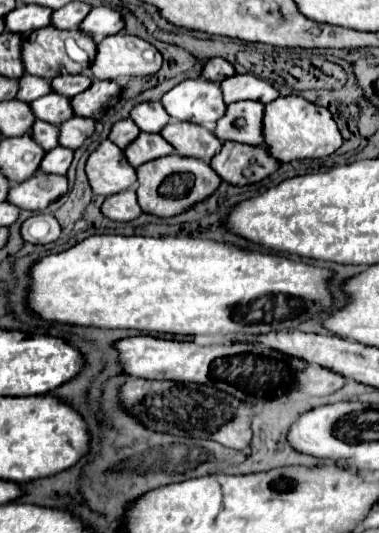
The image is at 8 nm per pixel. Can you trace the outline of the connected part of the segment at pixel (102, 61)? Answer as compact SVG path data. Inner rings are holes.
M116 33L102 39L90 69L94 79L118 79L124 75L154 75L160 65L162 55L154 45L136 35Z

